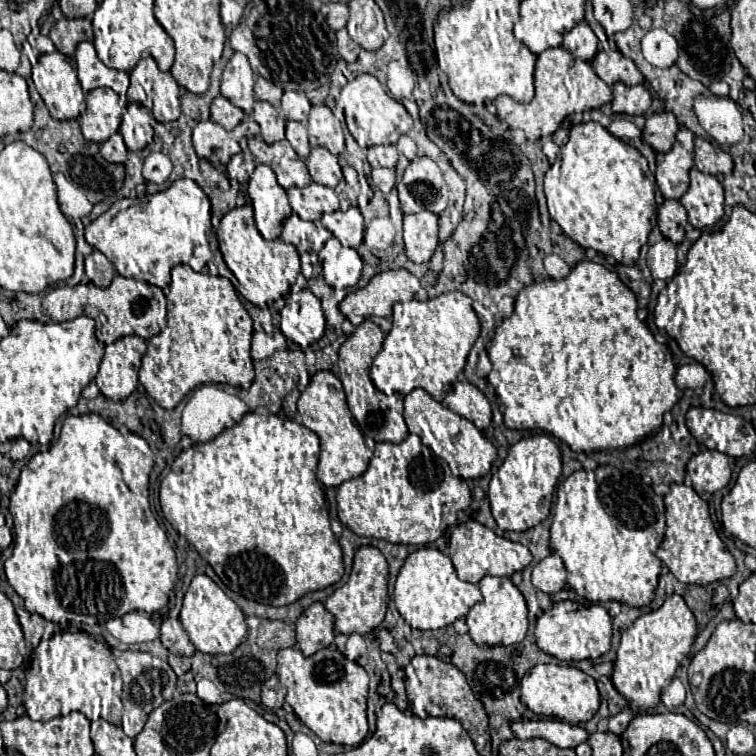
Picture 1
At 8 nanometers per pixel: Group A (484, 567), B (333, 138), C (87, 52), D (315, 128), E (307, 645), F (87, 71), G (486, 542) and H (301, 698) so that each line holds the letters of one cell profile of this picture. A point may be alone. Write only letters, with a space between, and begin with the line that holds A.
A G
B D
C F
E
H

